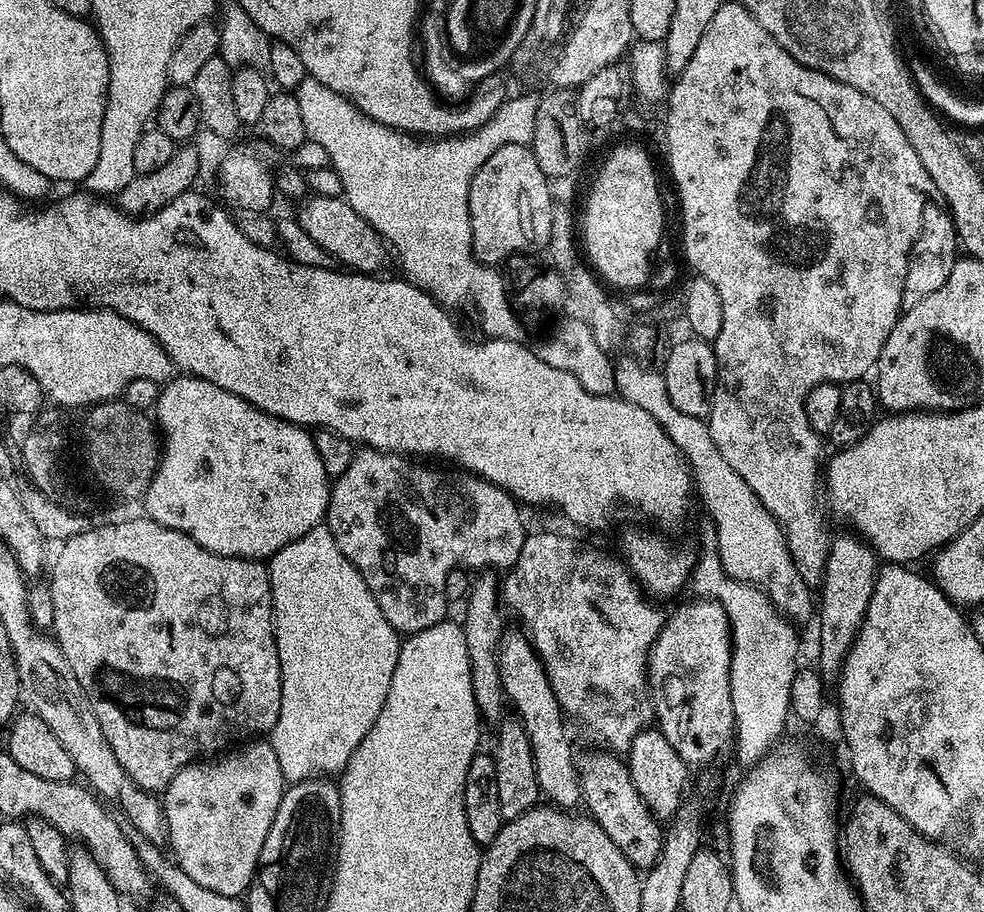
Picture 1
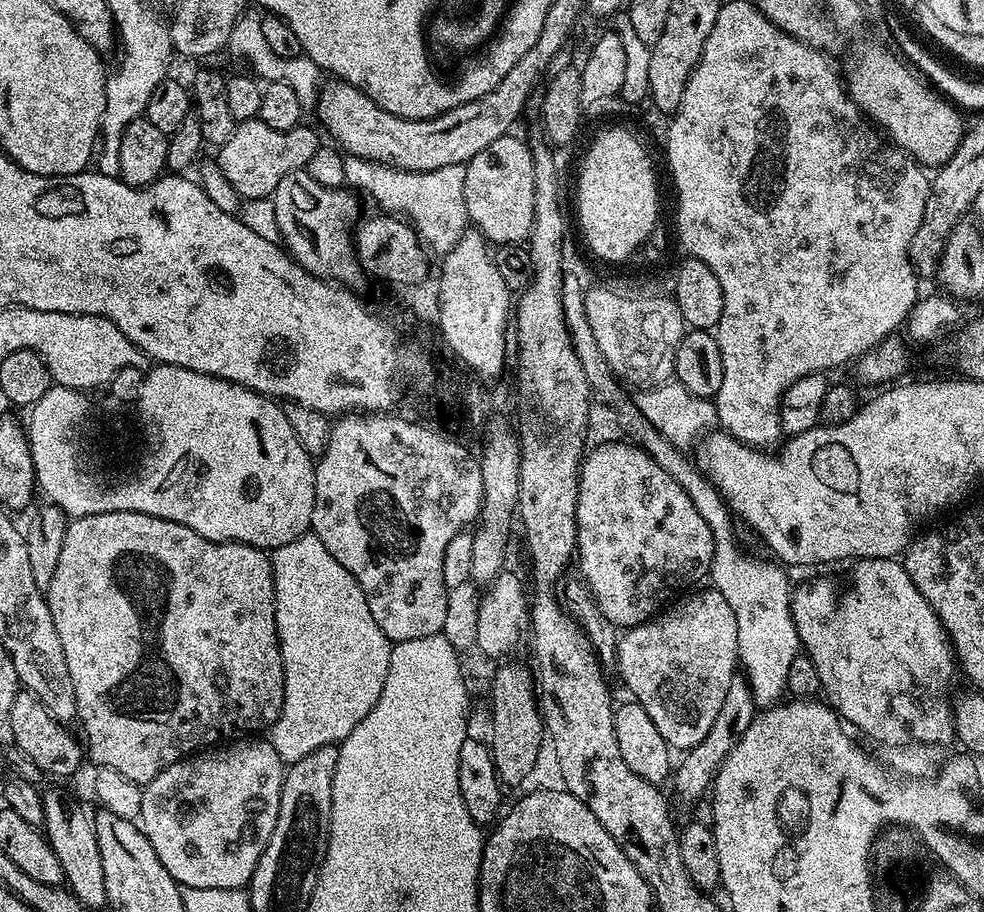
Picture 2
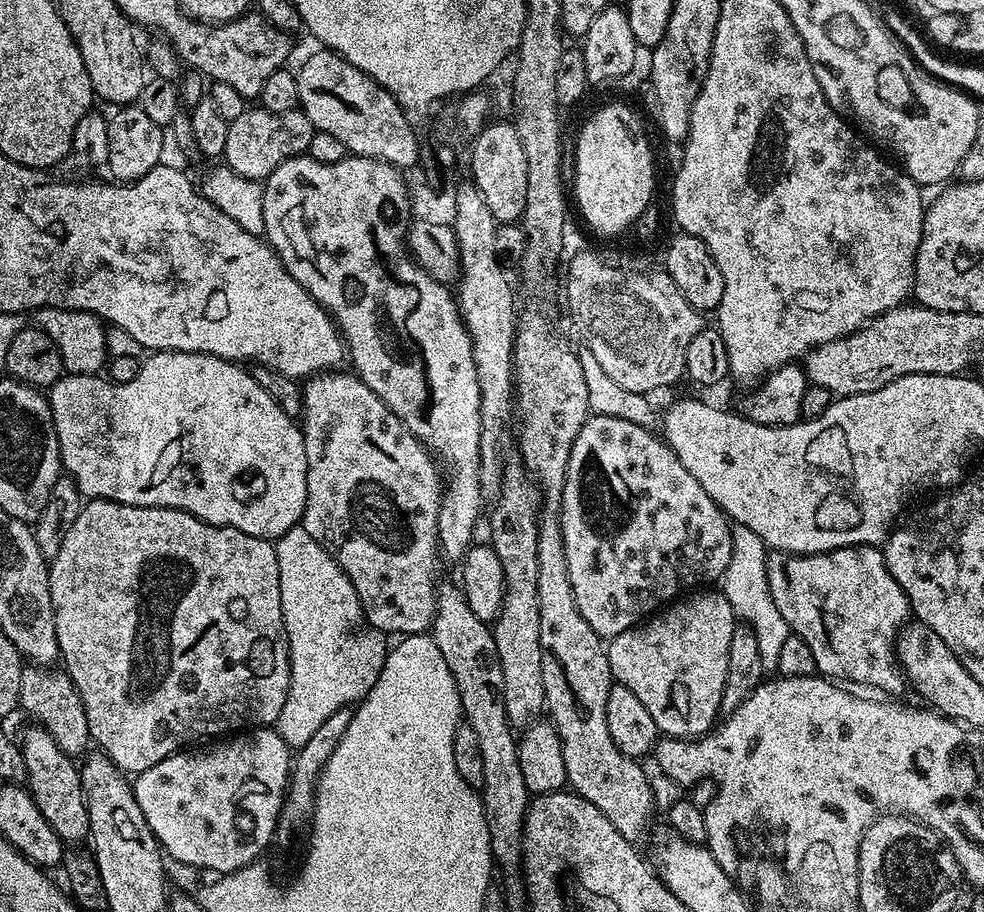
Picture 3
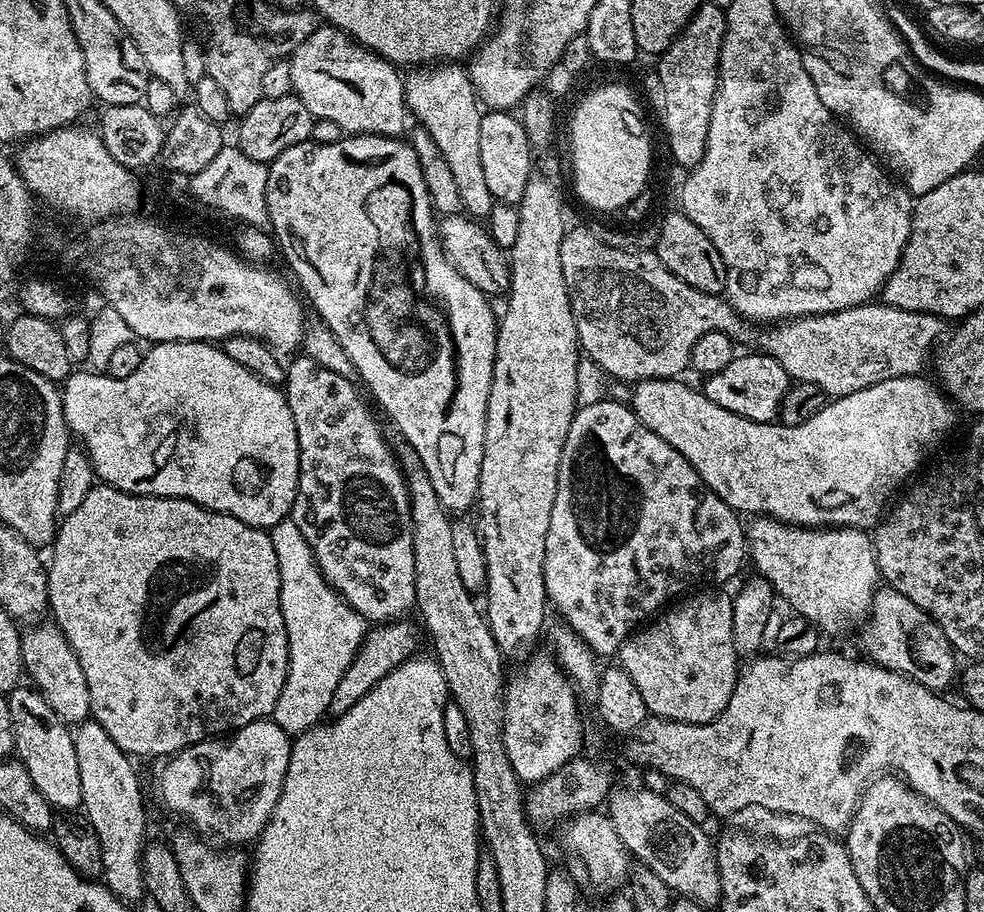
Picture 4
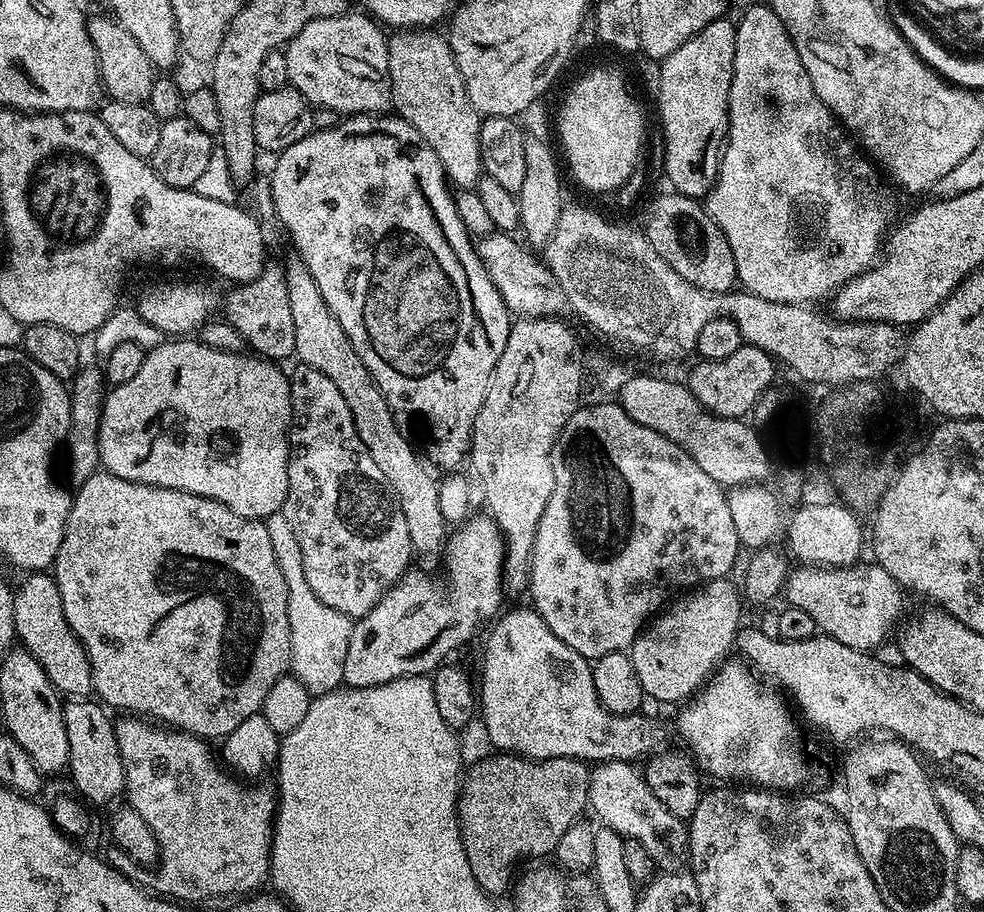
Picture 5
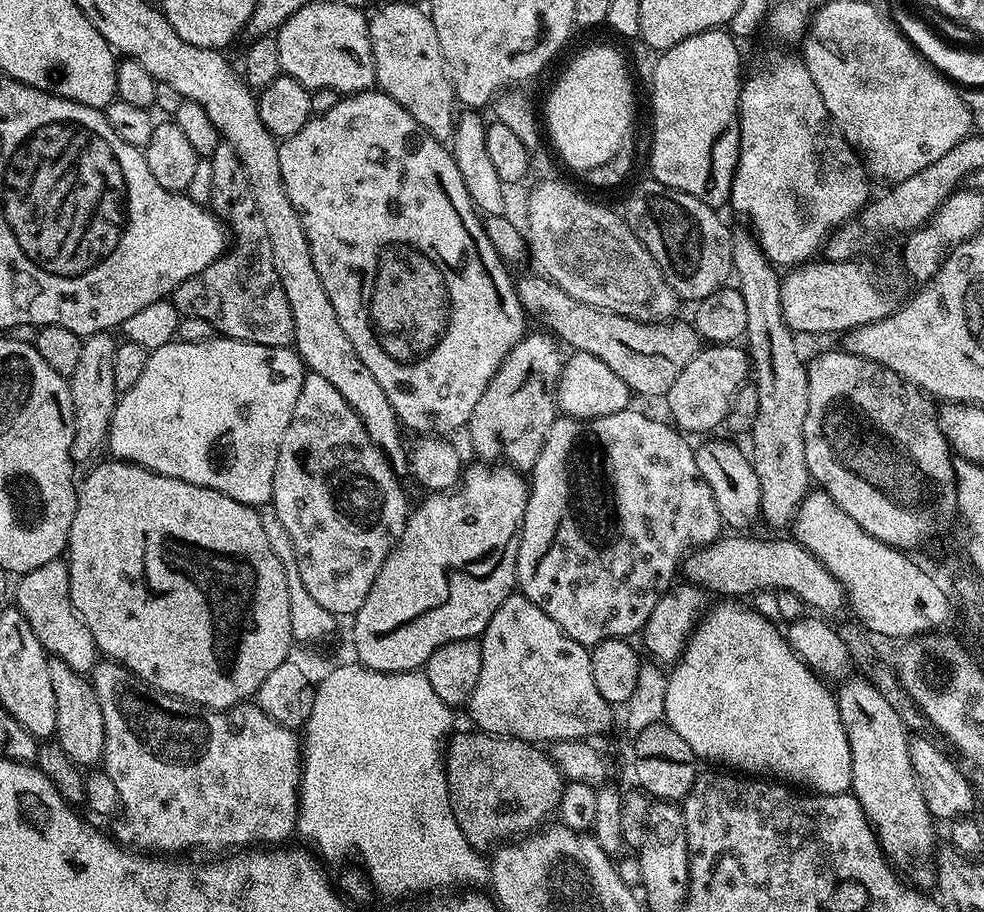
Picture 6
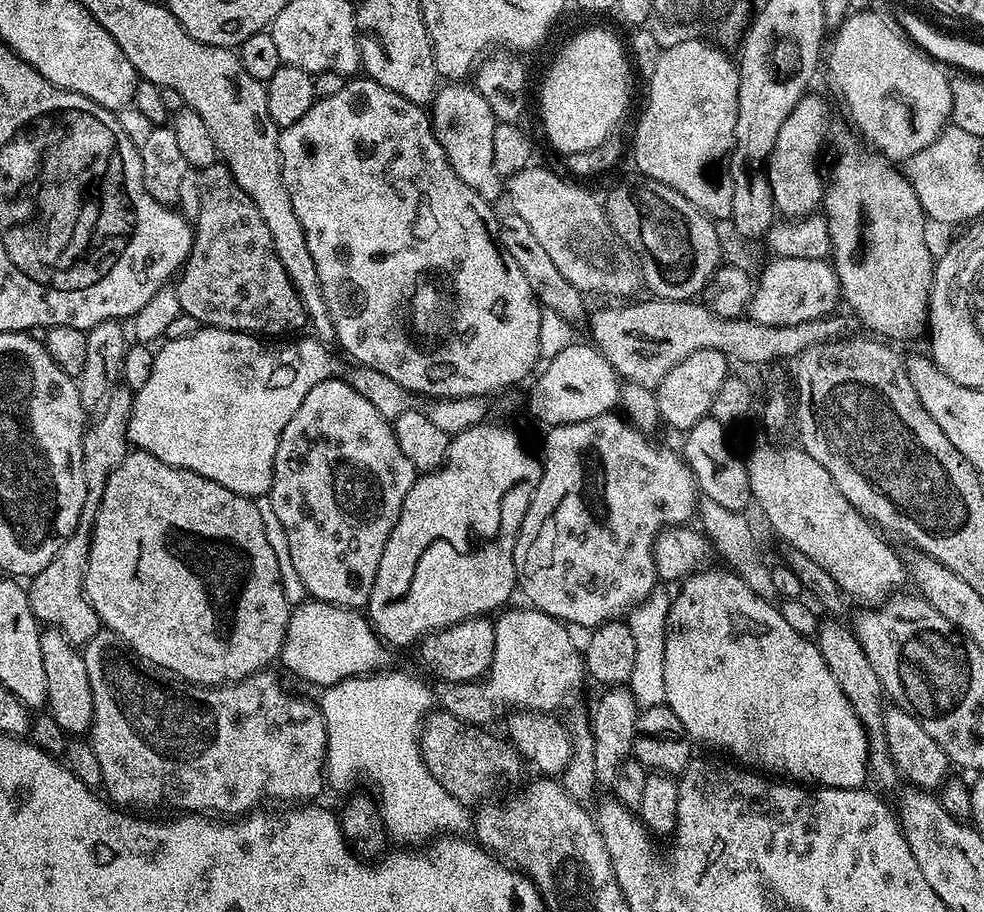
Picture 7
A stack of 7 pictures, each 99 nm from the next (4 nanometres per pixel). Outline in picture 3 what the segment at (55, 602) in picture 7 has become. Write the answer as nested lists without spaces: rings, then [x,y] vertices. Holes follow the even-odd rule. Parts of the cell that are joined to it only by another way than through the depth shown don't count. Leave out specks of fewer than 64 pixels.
[[[24,666],[20,669],[19,707],[33,716],[35,723],[44,728],[60,749],[73,758],[80,758],[89,751],[92,735],[86,722],[82,698],[68,673],[52,666]]]

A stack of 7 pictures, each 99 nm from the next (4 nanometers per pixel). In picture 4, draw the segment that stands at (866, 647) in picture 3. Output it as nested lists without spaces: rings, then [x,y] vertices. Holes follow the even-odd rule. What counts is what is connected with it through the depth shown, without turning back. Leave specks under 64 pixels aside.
[[[764,514],[746,528],[746,548],[750,560],[756,563],[755,571],[772,584],[775,595],[789,604],[791,611],[804,616],[825,637],[840,636],[848,632],[869,613],[872,598],[881,583],[876,565],[873,537],[863,528],[801,528],[784,524]]]

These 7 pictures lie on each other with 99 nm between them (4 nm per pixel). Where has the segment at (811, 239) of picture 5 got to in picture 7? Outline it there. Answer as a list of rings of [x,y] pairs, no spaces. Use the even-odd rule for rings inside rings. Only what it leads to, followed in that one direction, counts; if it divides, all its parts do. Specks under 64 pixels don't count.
[[[804,95],[791,110],[778,132],[776,147],[769,157],[766,171],[775,211],[784,218],[801,218],[815,213],[821,207],[826,187],[822,176],[816,173],[820,151],[828,140],[828,104],[820,96]]]

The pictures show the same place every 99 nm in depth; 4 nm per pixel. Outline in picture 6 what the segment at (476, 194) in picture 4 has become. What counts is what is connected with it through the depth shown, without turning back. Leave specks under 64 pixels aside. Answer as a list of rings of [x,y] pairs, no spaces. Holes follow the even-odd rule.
[[[384,4],[376,13],[371,13],[368,33],[379,91],[394,98],[394,102],[398,102],[398,106],[402,106],[402,110],[406,110],[406,114],[410,114],[410,118],[421,124],[433,138],[441,142],[451,141],[452,132],[456,128],[458,101],[444,65],[442,46],[438,46],[438,34],[434,30],[431,15],[425,9],[423,12],[416,4]]]

